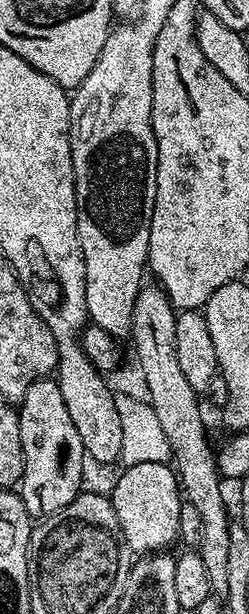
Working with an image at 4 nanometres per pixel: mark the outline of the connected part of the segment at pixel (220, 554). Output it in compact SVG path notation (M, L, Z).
M148 282L143 285L134 302L130 341L136 347L134 361L142 368L146 377L146 400L158 414L159 424L172 451L171 463L179 479L182 496L187 503L198 509L202 518L202 538L198 551L206 566L206 578L210 580L213 593L224 598L228 591L228 552L230 550L230 519L228 508L224 505L224 492L220 489L222 473L216 465L214 444L208 441L208 428L200 413L198 394L186 382L182 369L178 367L178 354L174 351L174 326L177 309L172 307L170 298L161 290L159 284Z

